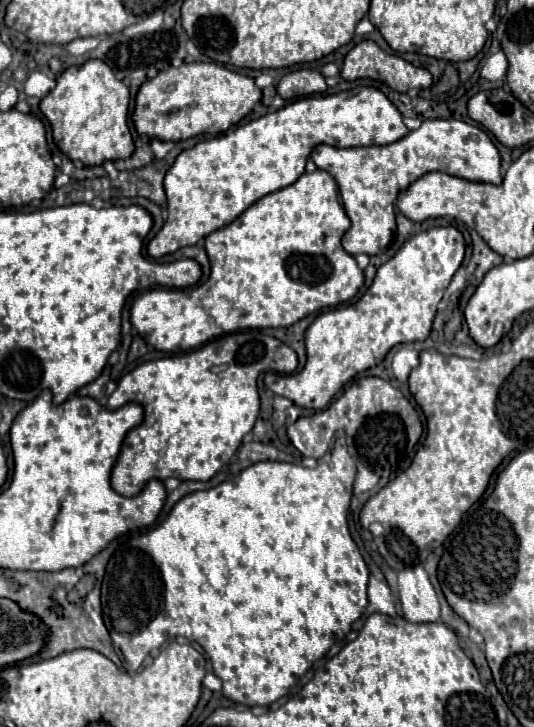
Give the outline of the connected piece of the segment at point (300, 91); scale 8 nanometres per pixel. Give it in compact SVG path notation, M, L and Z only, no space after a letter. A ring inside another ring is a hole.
M302 68L291 71L277 84L277 94L287 103L300 99L301 96L321 94L327 90L325 78L317 70Z

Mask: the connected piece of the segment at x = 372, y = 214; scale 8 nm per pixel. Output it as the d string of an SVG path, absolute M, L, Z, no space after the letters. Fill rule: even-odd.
M425 120L421 128L389 146L369 148L335 148L319 144L311 152L317 168L329 172L339 186L343 208L351 220L351 228L343 236L343 248L349 254L379 254L389 246L395 234L393 202L423 174L439 170L473 182L501 184L501 156L493 140L479 126L459 120Z

